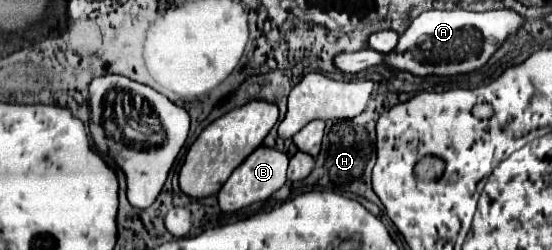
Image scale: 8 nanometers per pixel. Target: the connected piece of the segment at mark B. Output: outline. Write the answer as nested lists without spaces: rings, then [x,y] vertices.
[[[259,146],[255,152],[251,152],[243,164],[239,164],[233,174],[229,176],[229,180],[223,184],[223,188],[219,190],[217,198],[219,198],[219,208],[223,212],[235,212],[239,208],[251,206],[255,202],[263,202],[267,200],[271,194],[275,194],[287,180],[287,164],[289,164],[289,156],[277,148],[269,148],[269,146]]]

